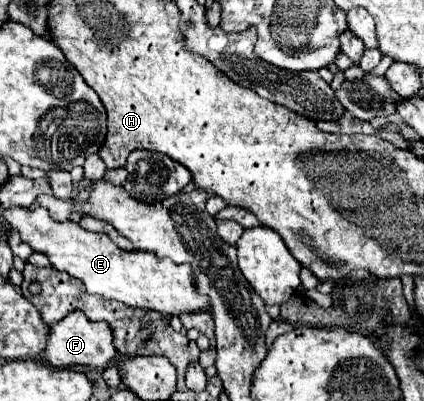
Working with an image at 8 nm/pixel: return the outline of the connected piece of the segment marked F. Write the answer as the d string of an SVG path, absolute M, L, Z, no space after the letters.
M75 310L51 326L51 332L47 338L47 348L45 348L43 356L49 364L53 364L57 368L67 368L67 366L107 368L115 362L115 358L119 354L113 340L115 340L115 336L107 322L91 322L85 318L83 312Z

